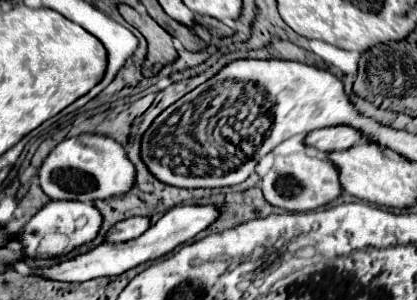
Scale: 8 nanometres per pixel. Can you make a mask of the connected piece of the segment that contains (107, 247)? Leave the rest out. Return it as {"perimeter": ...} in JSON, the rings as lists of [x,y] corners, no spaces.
{"perimeter":[[[176,206],[168,210],[156,224],[152,224],[136,240],[120,242],[120,244],[100,244],[94,250],[78,254],[66,262],[60,262],[48,268],[30,268],[28,274],[48,278],[48,280],[58,280],[58,282],[86,282],[86,280],[102,278],[102,276],[118,276],[142,262],[152,262],[156,258],[170,254],[176,246],[192,240],[198,232],[208,228],[218,218],[218,214],[220,214],[218,208],[214,206]]]}

